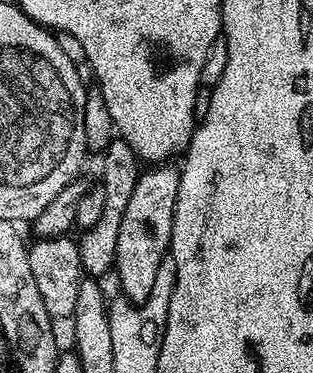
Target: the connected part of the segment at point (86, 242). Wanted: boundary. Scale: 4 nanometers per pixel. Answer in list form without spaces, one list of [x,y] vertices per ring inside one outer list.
[[[115,138],[109,144],[106,151],[101,153],[100,160],[102,160],[100,191],[104,196],[104,212],[100,214],[100,220],[94,226],[81,233],[82,236],[78,240],[78,254],[82,259],[83,269],[94,278],[102,277],[113,269],[120,218],[124,218],[128,198],[132,198],[132,190],[140,175],[140,161],[137,154],[128,146],[128,142],[124,142],[121,138]]]

